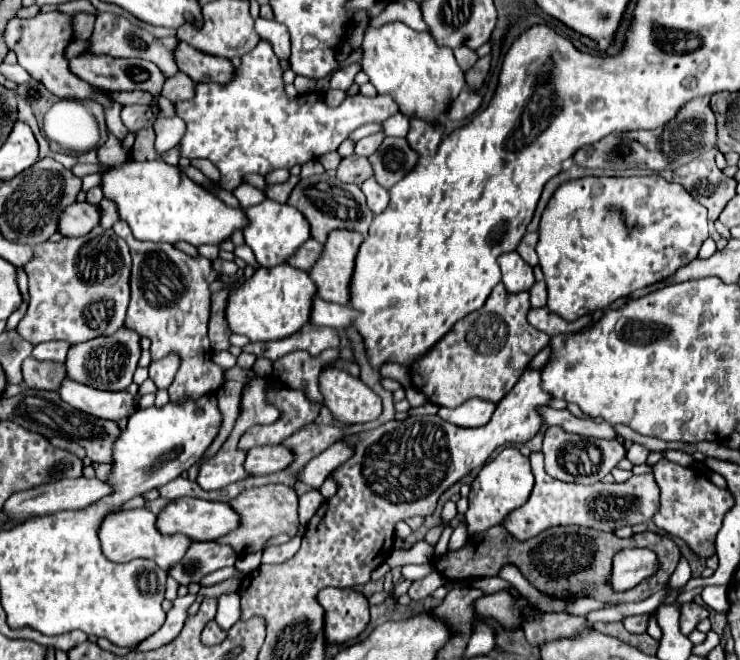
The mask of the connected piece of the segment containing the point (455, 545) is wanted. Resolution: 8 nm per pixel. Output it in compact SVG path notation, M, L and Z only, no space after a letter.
M461 521L457 527L455 527L455 531L453 531L453 535L451 535L451 541L449 541L449 549L461 549L463 545L465 545L465 541L467 541L467 525L465 525L465 521Z

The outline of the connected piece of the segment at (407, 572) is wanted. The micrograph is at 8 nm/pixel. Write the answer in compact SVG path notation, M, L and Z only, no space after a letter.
M423 563L423 565L405 565L403 567L403 577L409 579L409 581L415 581L415 579L421 579L425 575L429 575L433 569L431 569L431 563Z

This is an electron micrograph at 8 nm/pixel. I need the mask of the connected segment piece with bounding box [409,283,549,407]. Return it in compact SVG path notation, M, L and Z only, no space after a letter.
M499 283L483 309L469 313L423 361L415 361L409 371L415 389L423 391L431 403L439 403L441 407L459 407L473 397L497 405L519 381L529 361L549 343L549 335L529 325L529 309L529 293L513 295Z

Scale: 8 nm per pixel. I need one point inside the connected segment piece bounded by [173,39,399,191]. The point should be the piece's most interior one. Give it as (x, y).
(250, 125)

